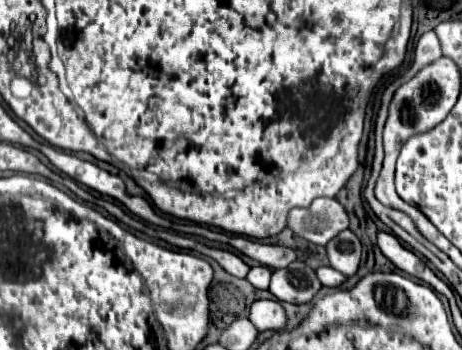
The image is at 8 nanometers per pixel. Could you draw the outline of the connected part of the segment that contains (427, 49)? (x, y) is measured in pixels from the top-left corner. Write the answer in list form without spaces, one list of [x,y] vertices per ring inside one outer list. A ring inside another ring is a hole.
[[[427,31],[421,35],[421,39],[417,41],[417,47],[415,47],[415,61],[413,65],[407,69],[407,73],[403,75],[405,79],[403,81],[409,81],[411,77],[415,77],[423,67],[427,67],[429,63],[437,61],[441,57],[441,45],[439,45],[439,39],[435,35],[435,31]]]

